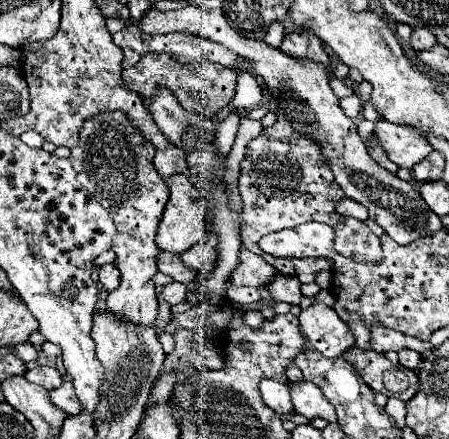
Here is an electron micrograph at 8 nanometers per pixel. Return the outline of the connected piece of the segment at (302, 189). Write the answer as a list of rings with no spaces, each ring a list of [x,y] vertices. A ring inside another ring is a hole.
[[[279,111],[277,123],[271,125],[271,127],[265,127],[261,131],[261,135],[255,137],[247,145],[247,153],[241,161],[239,191],[241,191],[243,207],[245,207],[243,217],[241,217],[243,245],[249,251],[261,255],[281,275],[291,275],[293,277],[293,275],[301,275],[301,273],[331,271],[331,259],[319,259],[319,257],[315,257],[315,259],[279,259],[279,257],[267,255],[257,245],[263,235],[269,235],[273,231],[281,231],[285,227],[309,223],[309,221],[323,221],[323,223],[333,225],[335,233],[345,237],[347,245],[343,245],[343,249],[349,249],[349,239],[347,237],[357,235],[357,229],[359,229],[359,237],[365,235],[365,241],[361,241],[361,243],[365,243],[365,249],[361,249],[361,253],[353,253],[355,249],[343,251],[343,255],[349,253],[345,257],[353,257],[353,259],[363,259],[363,255],[365,255],[365,263],[381,261],[379,237],[373,235],[371,229],[363,221],[339,215],[335,211],[337,203],[345,197],[345,193],[335,183],[329,165],[323,161],[319,145],[311,137],[295,131],[291,127],[289,119],[285,117],[285,111]]]

